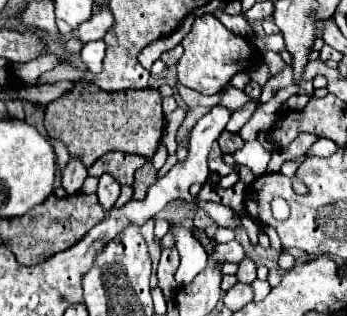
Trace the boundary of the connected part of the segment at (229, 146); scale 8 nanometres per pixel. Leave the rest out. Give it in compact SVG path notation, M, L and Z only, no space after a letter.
M224 132L224 134L218 138L218 144L220 144L222 152L226 152L226 154L232 154L236 148L242 148L244 140L242 140L238 134L232 134L232 132Z

